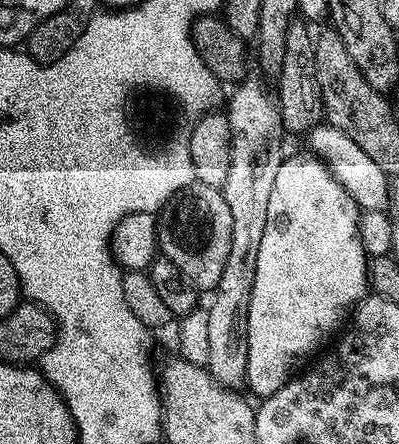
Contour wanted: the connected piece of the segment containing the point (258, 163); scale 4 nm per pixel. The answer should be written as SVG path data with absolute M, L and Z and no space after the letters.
M245 78L231 90L226 115L230 122L230 175L223 186L226 206L230 206L230 255L222 269L222 278L211 293L212 305L206 308L210 322L209 374L225 388L239 389L246 380L248 361L248 307L254 290L254 274L258 274L258 242L266 231L266 205L270 189L278 175L280 161L285 159L283 140L286 139L280 105L260 80Z

